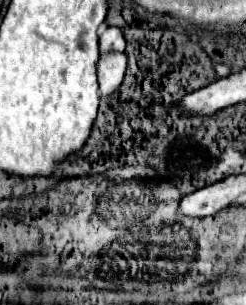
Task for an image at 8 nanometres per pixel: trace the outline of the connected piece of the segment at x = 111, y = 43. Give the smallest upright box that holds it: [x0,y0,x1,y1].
[100,25,126,51]

